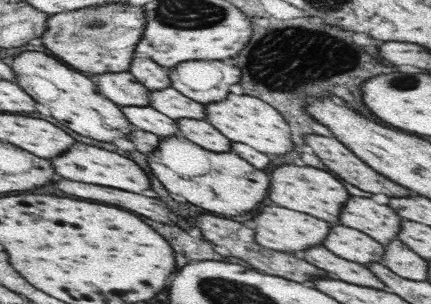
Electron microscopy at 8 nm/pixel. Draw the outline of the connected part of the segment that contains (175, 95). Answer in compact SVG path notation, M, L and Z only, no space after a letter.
M171 87L150 91L149 98L149 106L169 118L175 118L175 120L178 118L203 120L203 116L205 116L203 104L197 104L197 102L185 98L183 94L179 94L178 90Z

